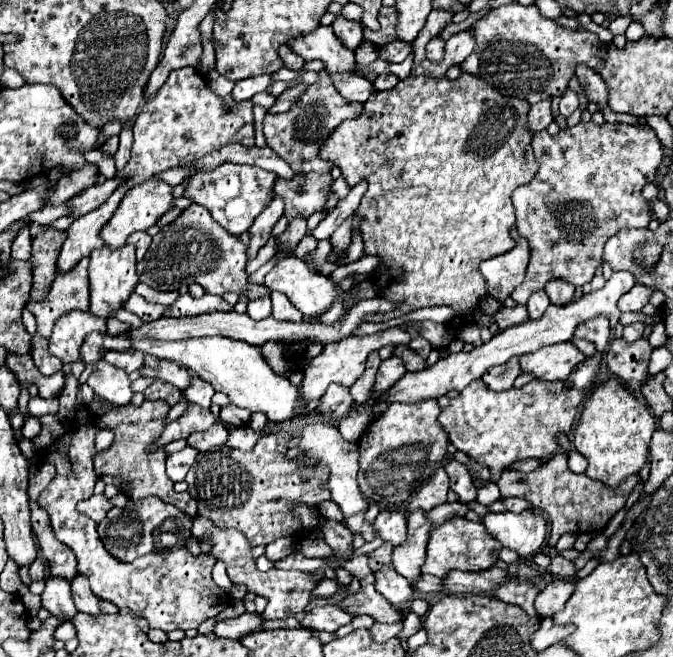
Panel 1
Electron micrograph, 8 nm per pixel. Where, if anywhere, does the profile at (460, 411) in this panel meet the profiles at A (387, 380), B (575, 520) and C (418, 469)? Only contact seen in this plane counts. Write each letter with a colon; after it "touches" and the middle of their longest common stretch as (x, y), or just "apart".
A: apart
B: touches (552, 454)
C: touches (442, 426)

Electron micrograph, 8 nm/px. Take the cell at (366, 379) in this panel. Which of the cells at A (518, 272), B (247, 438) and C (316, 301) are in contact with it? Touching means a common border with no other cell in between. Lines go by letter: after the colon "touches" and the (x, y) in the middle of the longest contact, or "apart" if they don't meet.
A: apart
B: apart
C: apart

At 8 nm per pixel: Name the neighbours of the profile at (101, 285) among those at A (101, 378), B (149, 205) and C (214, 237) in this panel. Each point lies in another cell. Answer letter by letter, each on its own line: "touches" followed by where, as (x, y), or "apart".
A: apart
B: touches (113, 249)
C: touches (137, 272)

